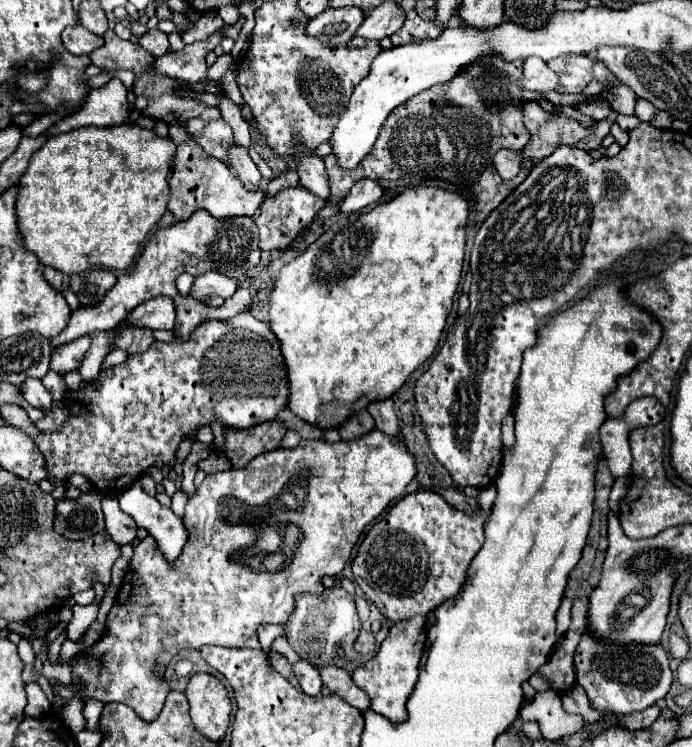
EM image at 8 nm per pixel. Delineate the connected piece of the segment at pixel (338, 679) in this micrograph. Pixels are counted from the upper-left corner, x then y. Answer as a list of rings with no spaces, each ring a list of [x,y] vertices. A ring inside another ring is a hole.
[[[322,665],[318,667],[318,671],[326,689],[330,689],[332,693],[338,693],[346,703],[350,703],[352,707],[360,711],[368,709],[368,695],[360,687],[354,685],[354,681],[344,669],[336,665]]]

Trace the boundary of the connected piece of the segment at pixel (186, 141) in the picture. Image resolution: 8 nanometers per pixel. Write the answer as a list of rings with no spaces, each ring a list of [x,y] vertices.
[[[170,123],[168,125],[168,135],[172,141],[180,143],[176,157],[174,157],[174,171],[170,175],[170,203],[168,211],[176,217],[176,221],[186,221],[192,213],[198,209],[208,211],[214,219],[224,219],[224,217],[240,217],[248,215],[254,217],[260,203],[264,201],[264,193],[248,193],[244,185],[234,177],[234,173],[218,159],[208,155],[188,133],[188,129],[180,123]]]

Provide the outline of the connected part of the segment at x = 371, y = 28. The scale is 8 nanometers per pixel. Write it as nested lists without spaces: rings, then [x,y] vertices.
[[[386,3],[386,5],[380,5],[376,7],[366,19],[364,23],[358,27],[356,31],[356,37],[362,37],[362,39],[384,39],[384,37],[390,37],[392,33],[396,33],[404,23],[404,13],[400,7],[396,7],[394,3]]]

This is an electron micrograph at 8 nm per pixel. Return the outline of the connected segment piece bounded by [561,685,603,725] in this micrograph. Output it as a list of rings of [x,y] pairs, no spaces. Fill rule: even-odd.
[[[575,685],[561,696],[562,706],[567,713],[578,714],[584,718],[585,724],[592,724],[603,718],[603,713],[590,707],[585,690]]]

